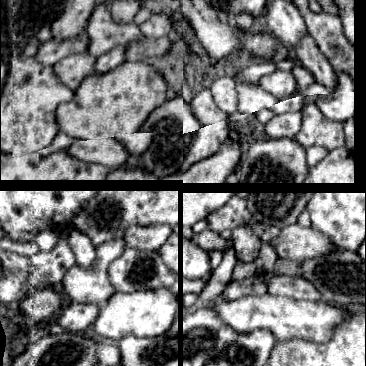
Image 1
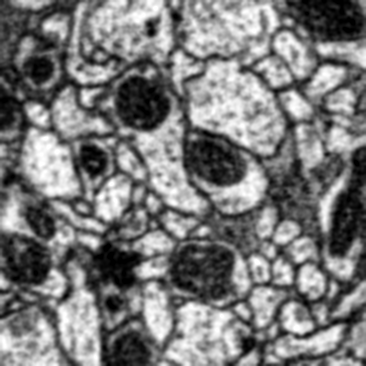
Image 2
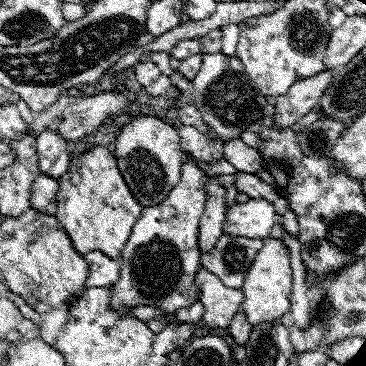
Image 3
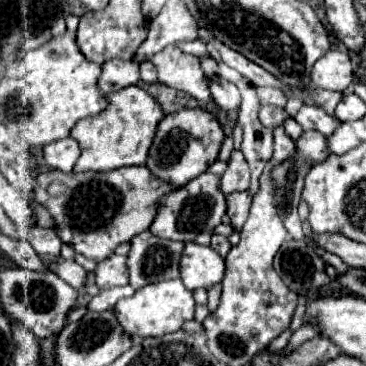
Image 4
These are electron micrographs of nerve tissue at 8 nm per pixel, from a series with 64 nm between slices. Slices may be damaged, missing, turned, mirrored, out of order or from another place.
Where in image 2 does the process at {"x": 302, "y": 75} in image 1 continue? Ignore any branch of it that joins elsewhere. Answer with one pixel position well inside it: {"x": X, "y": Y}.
{"x": 320, "y": 310}

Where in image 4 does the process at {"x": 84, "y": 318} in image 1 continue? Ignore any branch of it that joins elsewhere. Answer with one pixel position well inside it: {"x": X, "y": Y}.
{"x": 104, "y": 302}

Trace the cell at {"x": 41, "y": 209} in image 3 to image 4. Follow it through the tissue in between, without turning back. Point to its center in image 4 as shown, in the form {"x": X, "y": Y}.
{"x": 116, "y": 74}

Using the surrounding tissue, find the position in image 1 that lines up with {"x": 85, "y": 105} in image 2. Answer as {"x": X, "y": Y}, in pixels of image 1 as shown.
{"x": 92, "y": 266}

